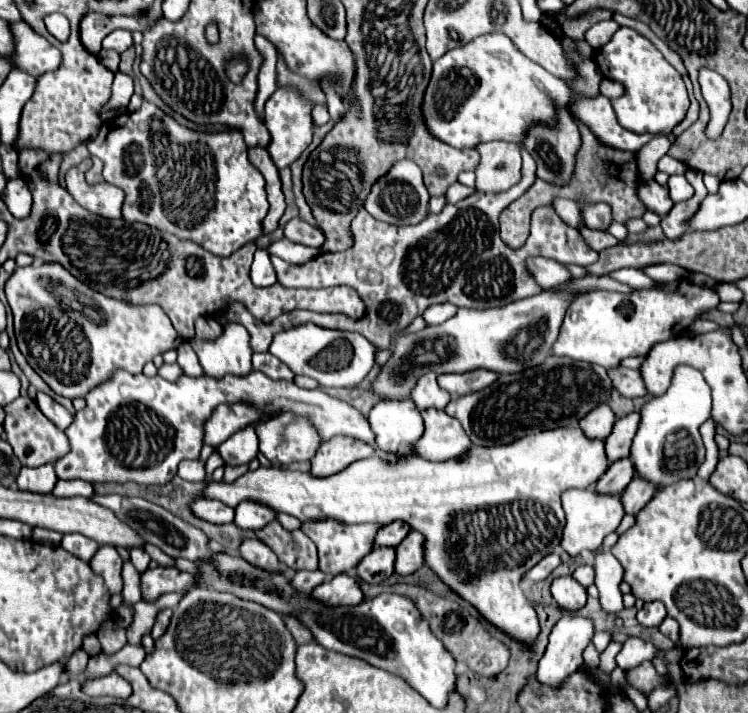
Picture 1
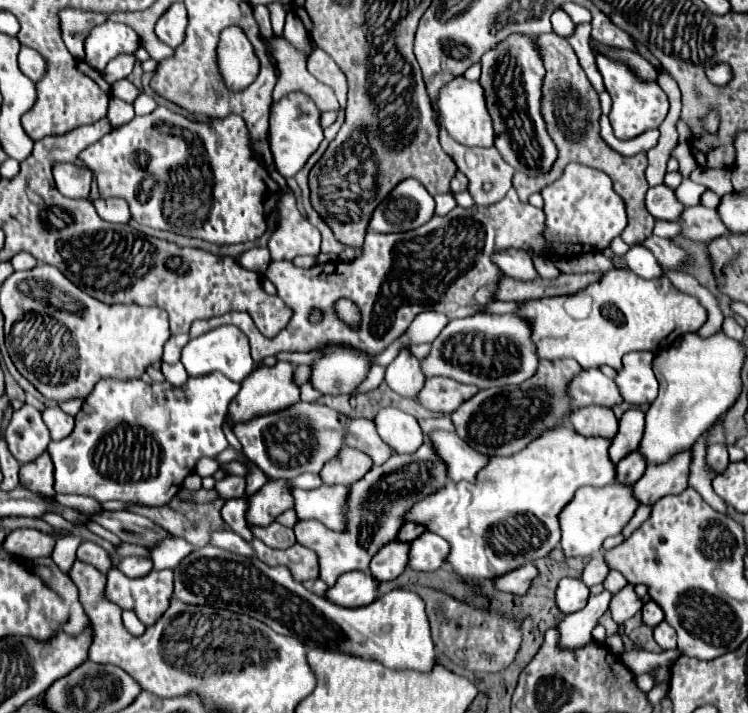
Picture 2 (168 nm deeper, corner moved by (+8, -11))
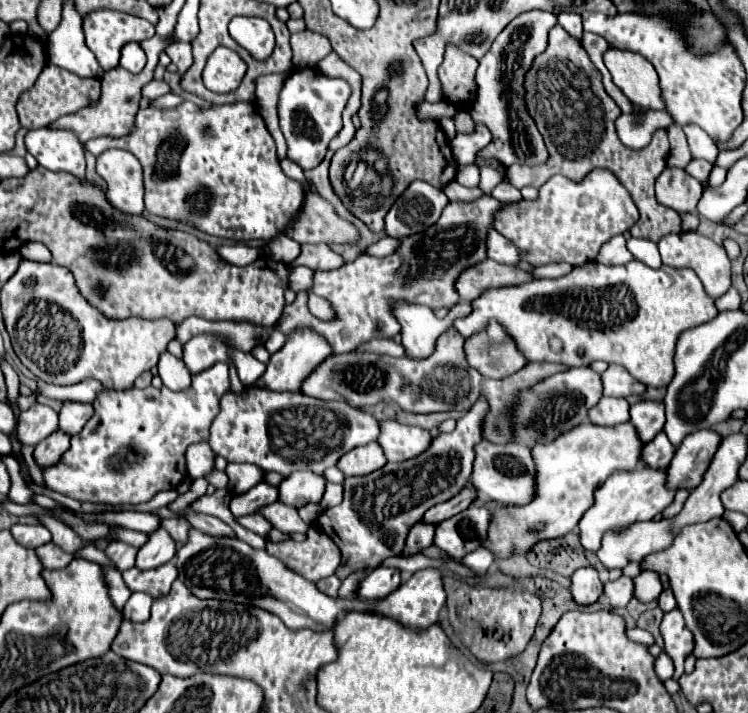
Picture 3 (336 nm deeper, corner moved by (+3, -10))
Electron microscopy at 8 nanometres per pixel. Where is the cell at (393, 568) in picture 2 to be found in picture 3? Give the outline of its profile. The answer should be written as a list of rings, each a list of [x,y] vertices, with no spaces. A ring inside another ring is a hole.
[[[425,522],[415,524],[409,530],[407,544],[405,544],[401,556],[413,556],[413,554],[419,554],[421,550],[429,548],[431,542],[433,542],[433,530],[435,530],[435,526],[425,526]]]

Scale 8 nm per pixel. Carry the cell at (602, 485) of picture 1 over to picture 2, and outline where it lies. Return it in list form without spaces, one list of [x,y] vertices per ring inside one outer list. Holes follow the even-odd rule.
[[[632,451],[630,455],[626,455],[618,465],[616,465],[616,471],[618,471],[618,481],[624,481],[624,483],[636,483],[644,471],[646,471],[646,463],[644,463],[644,457],[638,453],[638,451]]]

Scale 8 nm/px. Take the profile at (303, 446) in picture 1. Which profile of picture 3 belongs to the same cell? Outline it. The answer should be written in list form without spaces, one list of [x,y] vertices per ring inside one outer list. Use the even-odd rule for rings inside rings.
[[[245,388],[241,396],[229,392],[221,400],[221,412],[211,424],[209,446],[227,462],[249,462],[281,476],[297,470],[323,474],[345,452],[377,440],[377,434],[379,420],[347,402],[325,402],[301,392]]]

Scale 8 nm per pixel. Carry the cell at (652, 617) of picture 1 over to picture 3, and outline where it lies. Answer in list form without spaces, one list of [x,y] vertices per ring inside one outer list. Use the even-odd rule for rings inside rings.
[[[669,588],[661,592],[661,596],[657,598],[657,602],[659,602],[659,608],[661,608],[663,612],[671,612],[671,610],[675,610],[675,608],[677,608],[675,598],[673,598],[673,592],[671,592]]]

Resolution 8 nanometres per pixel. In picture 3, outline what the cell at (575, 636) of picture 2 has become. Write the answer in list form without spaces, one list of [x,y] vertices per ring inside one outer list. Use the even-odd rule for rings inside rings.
[[[621,576],[615,582],[605,584],[605,600],[611,608],[623,608],[633,598],[633,578]]]

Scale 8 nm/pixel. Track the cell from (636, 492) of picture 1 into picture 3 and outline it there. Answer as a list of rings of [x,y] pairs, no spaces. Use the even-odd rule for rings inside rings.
[[[711,430],[689,434],[689,438],[685,438],[675,450],[675,456],[667,468],[665,486],[669,486],[669,490],[695,490],[695,486],[701,484],[719,442],[721,436]]]

